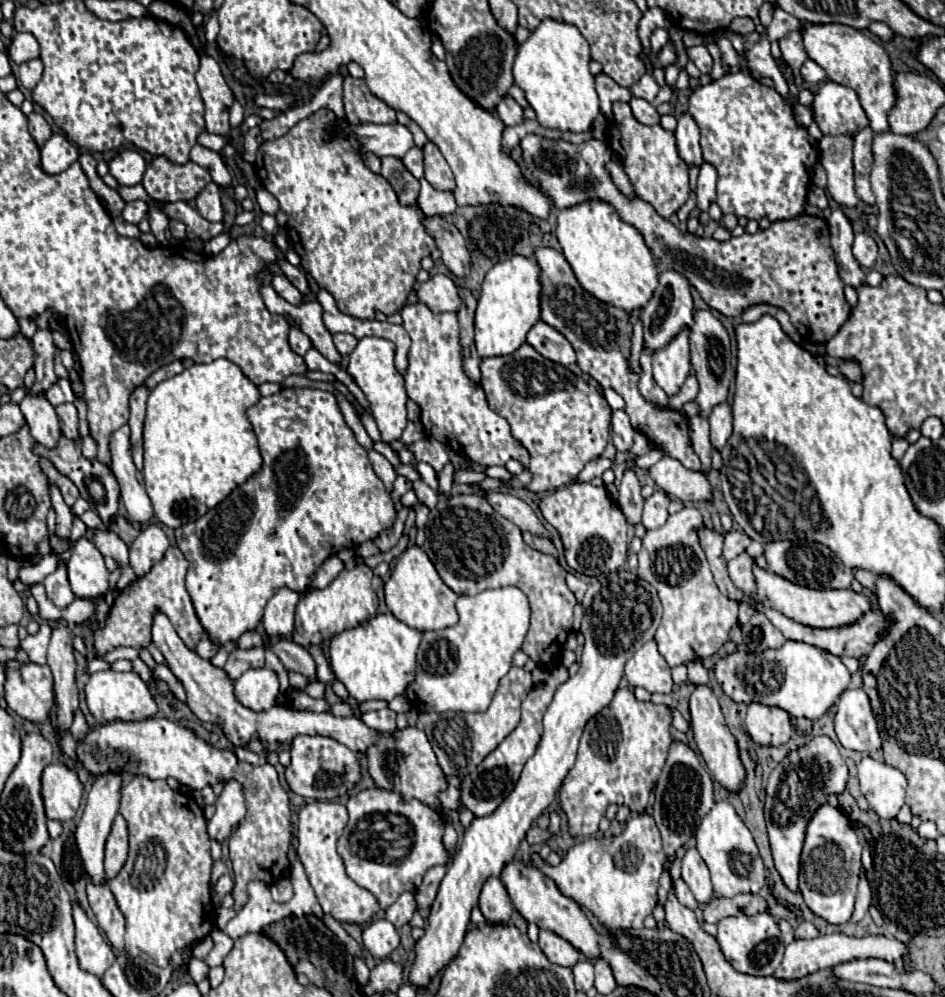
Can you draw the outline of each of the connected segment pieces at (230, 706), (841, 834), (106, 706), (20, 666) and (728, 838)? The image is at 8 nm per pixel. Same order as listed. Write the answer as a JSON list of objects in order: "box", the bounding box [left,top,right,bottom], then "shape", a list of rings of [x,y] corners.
[{"box":[153,615,393,753],"shape":[[[155,615],[155,623],[153,623],[153,643],[157,645],[157,649],[165,655],[169,669],[173,671],[173,675],[183,683],[185,691],[187,691],[187,705],[191,707],[191,711],[205,723],[213,723],[217,727],[223,729],[223,733],[227,735],[227,739],[233,745],[245,745],[253,733],[259,735],[261,741],[265,743],[285,743],[295,739],[295,735],[323,735],[323,737],[331,737],[343,745],[347,745],[353,751],[365,753],[367,747],[375,745],[379,741],[379,737],[391,737],[393,733],[379,733],[371,727],[367,727],[359,715],[353,717],[333,717],[331,713],[315,713],[315,711],[297,711],[291,707],[271,707],[269,711],[263,713],[255,713],[247,707],[243,707],[235,695],[233,695],[233,679],[229,679],[225,675],[223,669],[213,667],[209,661],[201,659],[195,651],[189,651],[185,647],[185,643],[179,639],[177,631],[173,629],[173,625],[169,623],[169,619],[165,615]]]},{"box":[799,803,861,925],"shape":[[[823,803],[811,815],[805,829],[805,843],[801,851],[801,873],[799,873],[799,891],[805,899],[805,905],[821,919],[833,925],[847,923],[853,915],[857,881],[861,871],[861,851],[851,821],[833,805]]]},{"box":[85,671,157,723],"shape":[[[99,671],[91,675],[89,683],[85,685],[85,699],[91,715],[99,723],[111,721],[143,721],[153,717],[157,711],[155,699],[149,691],[149,685],[139,679],[137,673],[117,673],[117,671]]]},{"box":[5,659,53,721],"shape":[[[11,659],[5,663],[5,701],[9,709],[29,721],[45,721],[53,707],[53,675],[47,665],[37,663],[19,663]]]},{"box":[695,801,765,897],"shape":[[[727,801],[715,803],[713,809],[705,815],[701,825],[697,827],[695,839],[697,851],[701,853],[703,861],[711,871],[715,895],[733,897],[737,893],[757,893],[765,885],[765,867],[759,857],[757,845],[731,803]]]}]

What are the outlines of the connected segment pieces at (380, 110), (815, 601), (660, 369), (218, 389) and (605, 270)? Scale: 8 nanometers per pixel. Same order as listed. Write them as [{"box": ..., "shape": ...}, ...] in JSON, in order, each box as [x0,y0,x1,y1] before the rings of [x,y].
[{"box":[343,75,395,123],"shape":[[[351,75],[345,77],[343,83],[343,105],[349,123],[395,123],[395,111],[375,97],[365,79],[353,79]]]},{"box":[753,565,871,629],"shape":[[[757,565],[753,567],[755,581],[757,581],[757,599],[763,601],[767,607],[781,611],[785,617],[815,627],[815,629],[831,629],[831,627],[845,627],[861,619],[861,613],[871,611],[871,599],[863,593],[855,593],[853,589],[809,589],[793,585],[791,581],[763,571]]]},{"box":[653,327,691,395],"shape":[[[687,327],[653,355],[653,377],[655,383],[667,393],[675,395],[683,385],[685,377],[691,373],[691,351],[687,343]]]},{"box":[145,359,261,529],"shape":[[[215,359],[205,365],[191,365],[183,373],[161,381],[147,401],[145,417],[145,489],[153,503],[155,517],[159,523],[177,529],[203,517],[211,507],[217,507],[235,487],[243,485],[251,475],[255,475],[261,465],[261,453],[257,447],[257,437],[247,419],[247,409],[261,399],[257,385],[253,385],[235,363],[229,359]]]},{"box":[555,199,659,313],"shape":[[[587,199],[575,207],[559,211],[555,235],[567,263],[585,291],[629,313],[647,305],[657,287],[659,271],[643,235],[629,223],[621,221],[611,203]]]}]

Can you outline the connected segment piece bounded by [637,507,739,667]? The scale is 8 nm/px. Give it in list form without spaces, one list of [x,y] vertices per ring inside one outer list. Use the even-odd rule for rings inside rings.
[[[685,507],[671,515],[667,523],[655,531],[647,531],[639,557],[639,577],[649,581],[661,599],[663,621],[655,633],[659,653],[669,667],[705,659],[715,655],[729,639],[731,627],[737,623],[737,603],[723,597],[717,589],[705,551],[699,543],[703,517],[697,507]]]

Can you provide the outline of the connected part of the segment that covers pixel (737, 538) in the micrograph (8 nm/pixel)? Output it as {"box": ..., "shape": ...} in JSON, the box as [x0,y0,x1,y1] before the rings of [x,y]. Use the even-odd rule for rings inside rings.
{"box":[723,531,751,561],"shape":[[[729,531],[725,535],[725,547],[723,547],[723,557],[727,561],[731,561],[733,557],[737,557],[739,553],[743,553],[749,547],[751,539],[747,535],[743,535],[743,531]]]}

